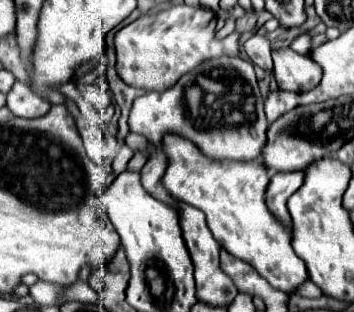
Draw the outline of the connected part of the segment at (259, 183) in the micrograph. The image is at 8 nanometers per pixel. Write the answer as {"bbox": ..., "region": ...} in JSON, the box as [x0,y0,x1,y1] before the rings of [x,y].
{"bbox":[159,133,307,293],"region":[[[175,133],[163,137],[159,151],[167,157],[163,187],[179,201],[201,209],[207,217],[207,227],[213,237],[231,255],[251,263],[261,277],[265,277],[275,289],[293,293],[293,289],[307,279],[303,261],[291,247],[291,235],[287,229],[269,213],[265,205],[265,189],[269,185],[269,171],[259,161],[211,161],[203,157],[187,141]]]}

